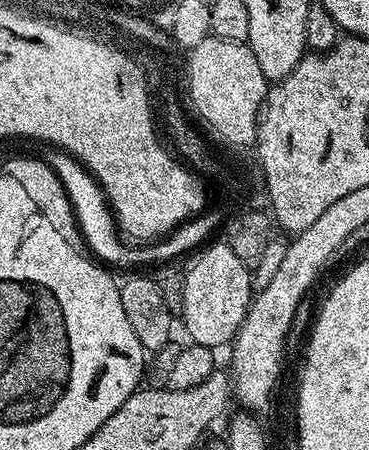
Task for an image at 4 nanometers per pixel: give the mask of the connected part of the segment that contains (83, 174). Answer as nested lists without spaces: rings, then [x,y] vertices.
[[[52,151],[52,154],[47,154],[46,160],[71,200],[73,213],[76,215],[77,224],[85,238],[85,244],[101,262],[114,265],[136,265],[132,267],[144,267],[140,265],[146,263],[152,263],[151,265],[166,263],[175,260],[174,257],[192,250],[208,235],[213,236],[219,226],[225,222],[225,212],[218,207],[212,207],[173,229],[166,238],[143,244],[140,251],[128,249],[120,241],[122,239],[118,234],[115,216],[107,203],[102,188],[97,184],[93,175],[79,161],[63,151]]]

